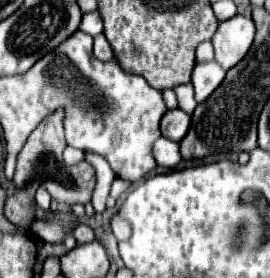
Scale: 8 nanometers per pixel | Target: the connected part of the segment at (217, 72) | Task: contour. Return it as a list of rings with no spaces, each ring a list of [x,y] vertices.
[[[215,61],[195,65],[193,75],[191,75],[191,83],[195,87],[197,103],[203,103],[221,85],[223,79],[225,79],[225,71],[219,69],[219,65],[215,65]]]

